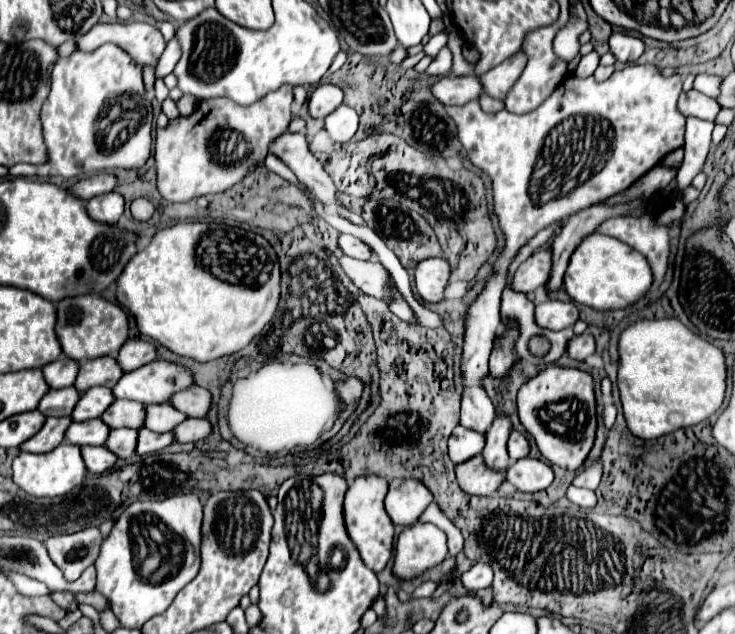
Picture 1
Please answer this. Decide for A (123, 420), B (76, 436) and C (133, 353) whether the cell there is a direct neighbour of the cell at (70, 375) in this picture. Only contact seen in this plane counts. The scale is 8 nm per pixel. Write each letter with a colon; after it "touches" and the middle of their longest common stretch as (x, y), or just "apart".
A: apart
B: apart
C: apart

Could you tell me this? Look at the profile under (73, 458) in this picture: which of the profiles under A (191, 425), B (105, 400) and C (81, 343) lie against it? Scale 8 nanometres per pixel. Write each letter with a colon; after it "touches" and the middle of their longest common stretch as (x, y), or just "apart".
A: apart
B: apart
C: apart

